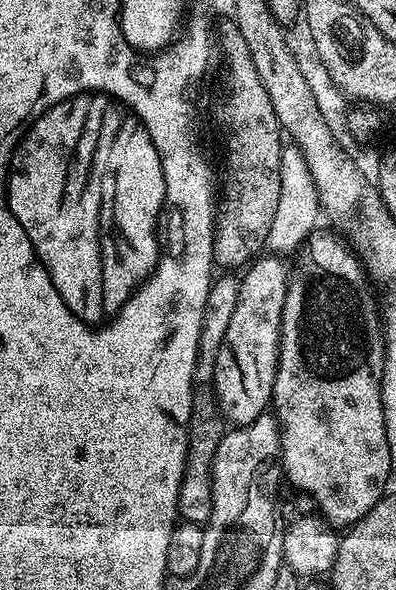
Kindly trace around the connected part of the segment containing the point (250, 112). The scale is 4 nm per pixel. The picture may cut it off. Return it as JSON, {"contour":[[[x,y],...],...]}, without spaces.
{"contour":[[[233,18],[216,21],[215,43],[218,48],[221,46],[221,59],[225,62],[225,72],[221,75],[221,92],[218,93],[217,104],[213,107],[218,125],[225,130],[225,164],[221,167],[219,198],[215,203],[213,262],[218,268],[225,267],[221,269],[241,269],[262,254],[267,233],[271,233],[271,221],[275,221],[275,209],[279,205],[279,165],[283,132],[275,117],[271,97],[267,97],[267,89],[255,69],[251,49],[247,49],[247,41],[243,41],[243,33],[239,33],[239,25]]]}

